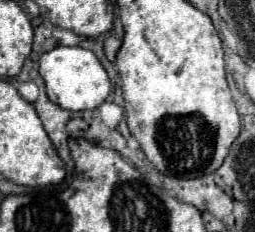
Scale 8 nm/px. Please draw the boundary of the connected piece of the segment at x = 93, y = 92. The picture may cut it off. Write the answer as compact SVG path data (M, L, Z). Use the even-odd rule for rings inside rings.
M57 45L55 49L43 53L39 59L39 73L45 81L49 101L53 101L55 105L69 109L69 111L95 109L107 99L107 95L111 91L107 71L103 69L101 61L95 57L95 53L91 53L89 49L83 49L79 45L77 47Z

